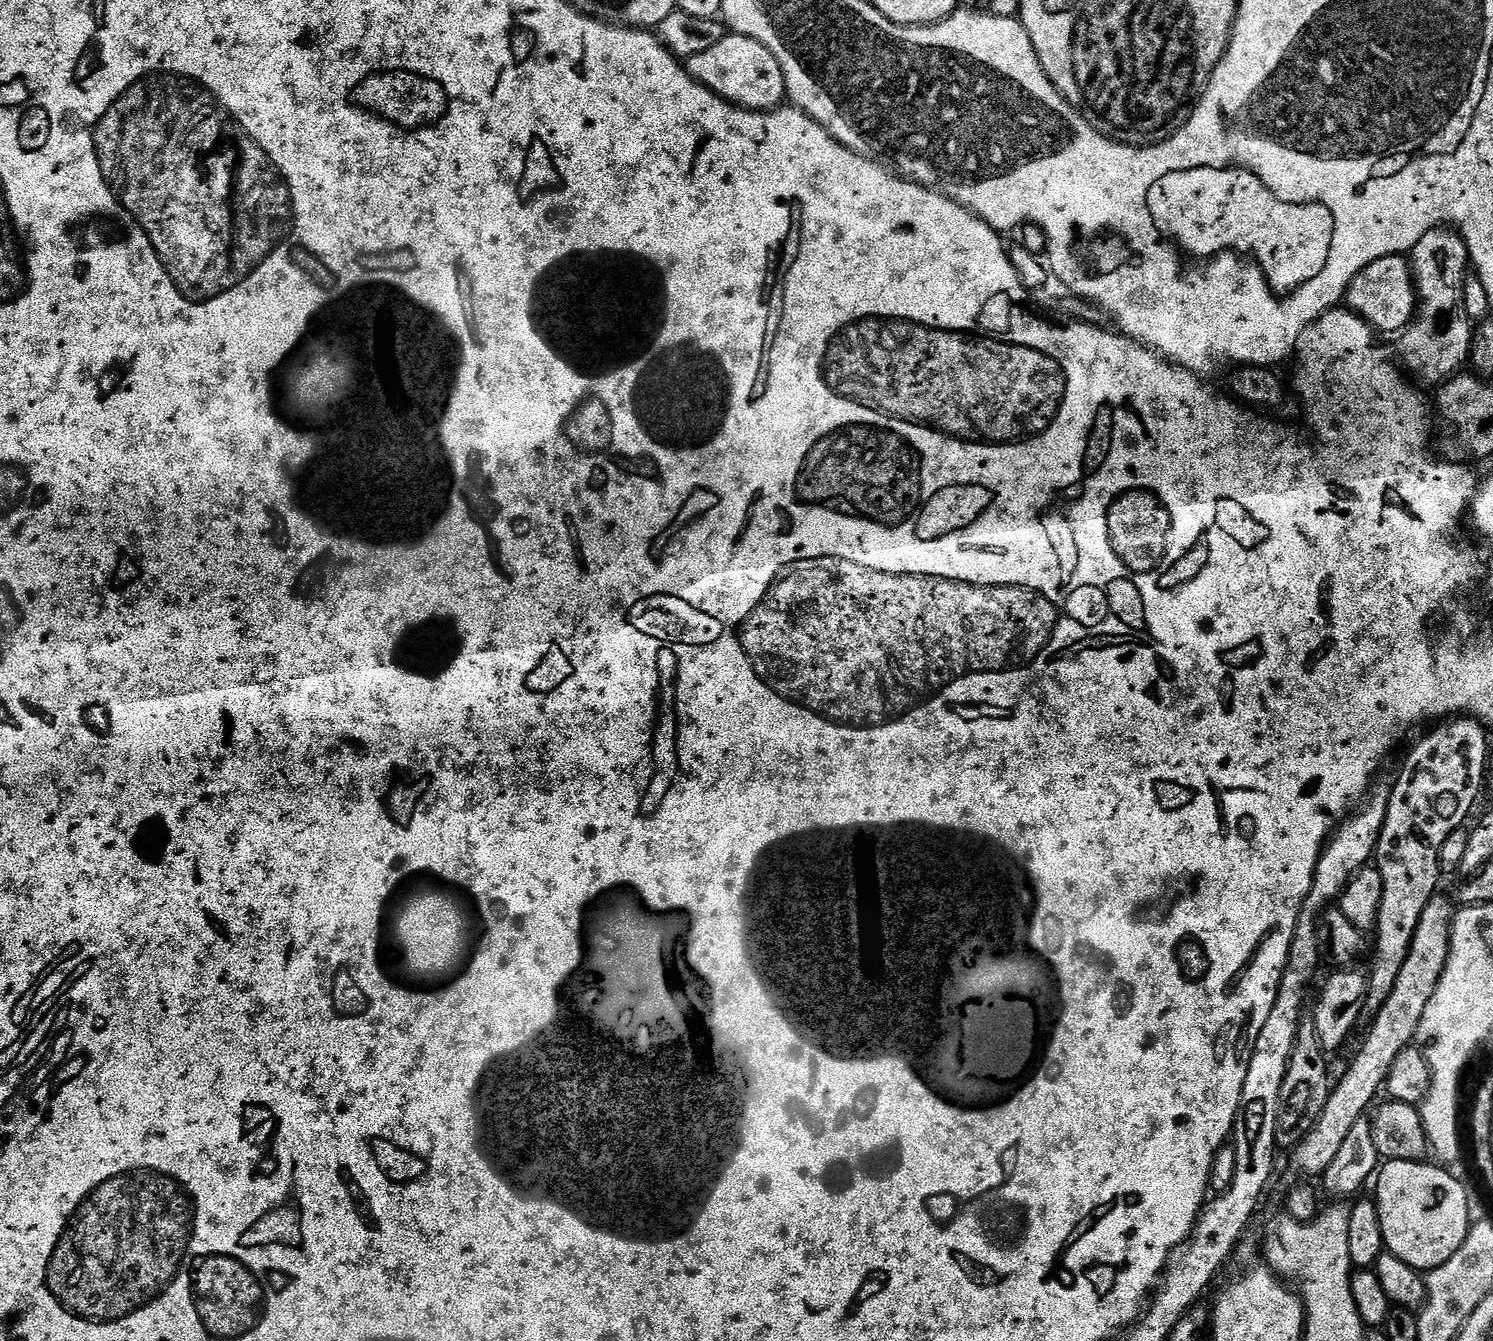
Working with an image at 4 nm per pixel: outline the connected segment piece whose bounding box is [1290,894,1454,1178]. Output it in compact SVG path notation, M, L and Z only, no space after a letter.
M1443 894L1433 896L1426 903L1390 998L1386 999L1386 1004L1378 1014L1371 1017L1368 1037L1361 1042L1356 1057L1341 1074L1340 1081L1335 1081L1326 1102L1326 1110L1322 1110L1322 1118L1318 1118L1318 1122L1314 1122L1314 1130L1310 1130L1310 1134L1306 1134L1306 1138L1302 1138L1302 1142L1291 1149L1292 1168L1304 1175L1301 1177L1323 1177L1330 1162L1334 1162L1338 1155L1338 1150L1342 1150L1342 1142L1346 1142L1354 1122L1365 1119L1366 1113L1377 1103L1376 1095L1382 1092L1387 1083L1394 1058L1398 1058L1398 1054L1402 1054L1402 1050L1406 1050L1415 1041L1416 1031L1422 1022L1422 1010L1426 1010L1426 1002L1430 1002L1430 998L1434 996L1438 978L1442 976L1450 952L1453 915L1454 907Z

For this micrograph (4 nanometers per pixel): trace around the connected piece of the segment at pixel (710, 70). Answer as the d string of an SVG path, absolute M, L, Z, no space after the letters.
M726 34L722 42L714 42L710 50L687 57L686 67L699 84L729 100L737 108L747 108L750 112L770 112L785 103L784 75L782 66L778 66L778 58L774 58L774 54L770 54L762 42L749 36Z

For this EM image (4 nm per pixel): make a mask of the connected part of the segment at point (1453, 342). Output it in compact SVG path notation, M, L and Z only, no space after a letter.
M1447 226L1435 228L1430 234L1422 234L1422 239L1412 247L1410 263L1418 307L1407 328L1399 333L1399 363L1417 381L1440 386L1469 363L1472 351L1473 321L1463 314L1452 316L1461 311L1464 302L1464 278L1470 270L1468 251L1459 232Z

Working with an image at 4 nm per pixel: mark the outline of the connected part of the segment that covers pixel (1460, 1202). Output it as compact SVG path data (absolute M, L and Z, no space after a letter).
M1390 1160L1379 1169L1374 1180L1374 1199L1378 1218L1382 1222L1385 1249L1417 1270L1431 1270L1442 1266L1442 1262L1447 1262L1449 1258L1454 1258L1458 1246L1466 1242L1470 1227L1468 1192L1464 1189L1463 1182L1458 1177L1451 1176L1447 1167L1428 1163L1419 1160Z

